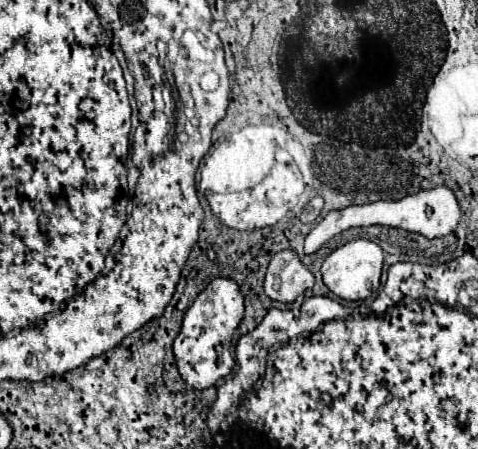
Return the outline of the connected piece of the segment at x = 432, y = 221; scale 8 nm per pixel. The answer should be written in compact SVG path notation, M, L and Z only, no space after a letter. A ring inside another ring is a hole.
M435 187L429 191L419 191L415 195L407 195L399 201L377 201L377 203L367 203L367 205L351 205L339 211L331 211L325 219L321 219L305 237L305 253L311 255L315 253L321 245L325 245L331 237L339 235L341 231L349 227L367 227L367 225L387 225L387 227L397 227L405 231L419 233L427 239L437 239L445 237L455 231L459 223L461 211L457 205L457 199L451 189L447 187Z

